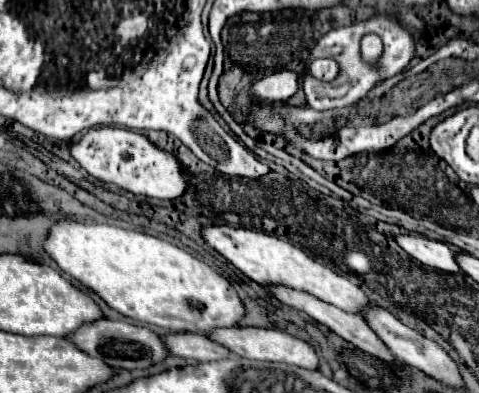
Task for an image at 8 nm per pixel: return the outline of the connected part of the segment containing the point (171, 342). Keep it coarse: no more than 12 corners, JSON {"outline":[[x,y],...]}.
{"outline":[[195,333],[161,335],[171,355],[195,361],[229,357],[221,345]]}

